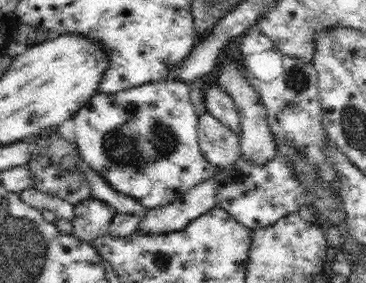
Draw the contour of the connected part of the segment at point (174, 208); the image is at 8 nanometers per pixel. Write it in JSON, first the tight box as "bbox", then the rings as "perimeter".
{"bbox":[137,178,217,234],"perimeter":[[[209,178],[172,203],[149,209],[143,217],[137,232],[143,234],[163,234],[179,232],[195,218],[199,218],[217,205],[216,179]]]}

